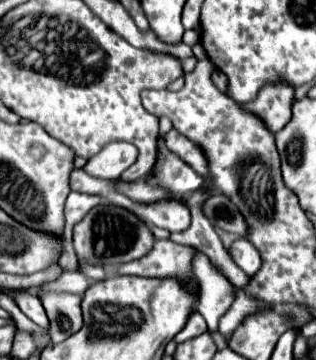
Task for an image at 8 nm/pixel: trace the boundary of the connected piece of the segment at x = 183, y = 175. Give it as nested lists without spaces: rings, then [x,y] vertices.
[[[168,117],[159,118],[159,138],[158,147],[158,163],[156,163],[156,177],[160,179],[162,187],[168,189],[170,193],[176,195],[188,195],[196,189],[200,189],[204,185],[204,177],[200,177],[198,173],[194,173],[194,169],[190,169],[190,165],[186,165],[184,161],[180,161],[174,153],[170,153],[162,141],[162,135],[168,133],[172,129],[172,122]]]

